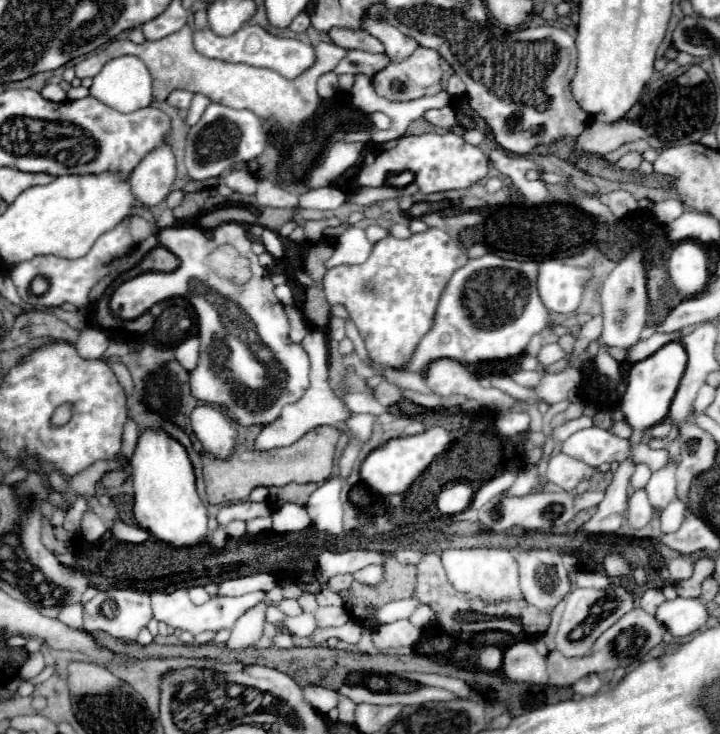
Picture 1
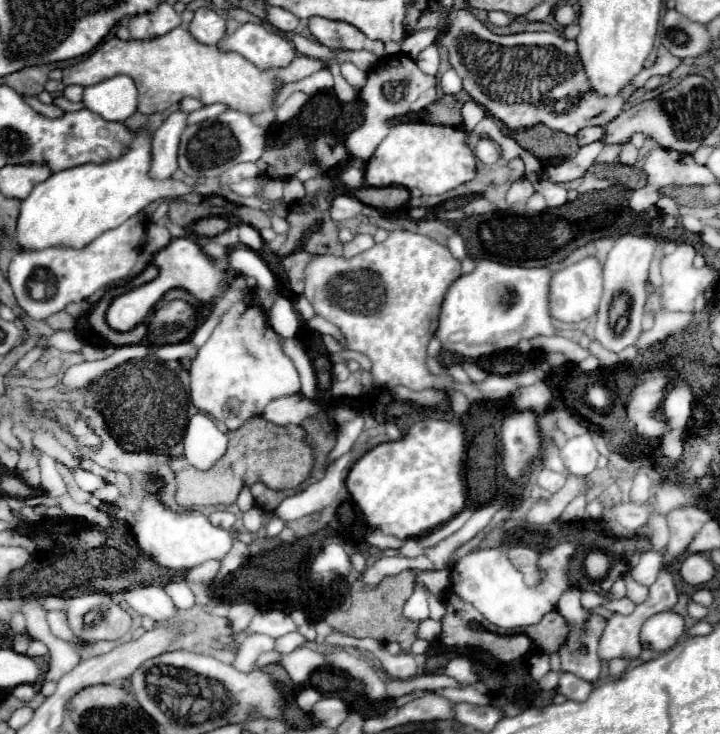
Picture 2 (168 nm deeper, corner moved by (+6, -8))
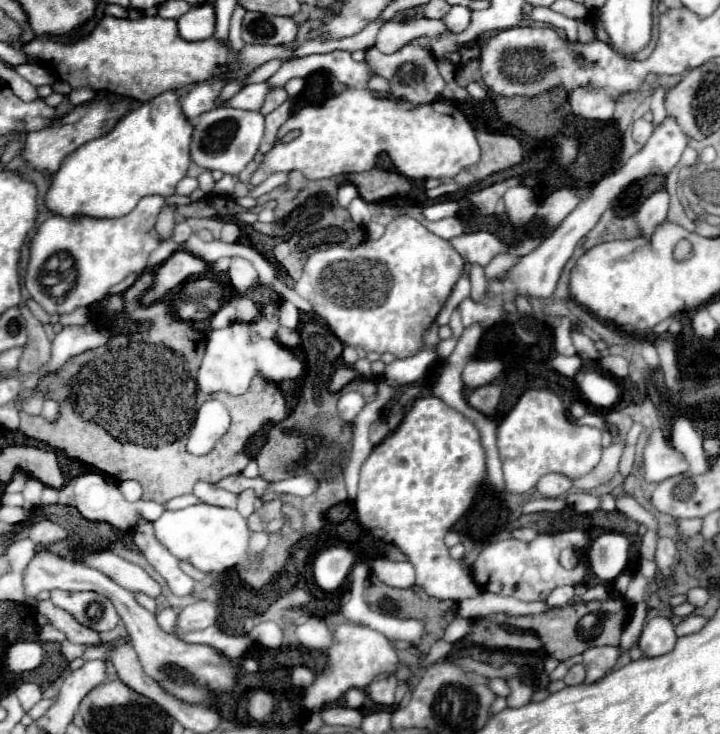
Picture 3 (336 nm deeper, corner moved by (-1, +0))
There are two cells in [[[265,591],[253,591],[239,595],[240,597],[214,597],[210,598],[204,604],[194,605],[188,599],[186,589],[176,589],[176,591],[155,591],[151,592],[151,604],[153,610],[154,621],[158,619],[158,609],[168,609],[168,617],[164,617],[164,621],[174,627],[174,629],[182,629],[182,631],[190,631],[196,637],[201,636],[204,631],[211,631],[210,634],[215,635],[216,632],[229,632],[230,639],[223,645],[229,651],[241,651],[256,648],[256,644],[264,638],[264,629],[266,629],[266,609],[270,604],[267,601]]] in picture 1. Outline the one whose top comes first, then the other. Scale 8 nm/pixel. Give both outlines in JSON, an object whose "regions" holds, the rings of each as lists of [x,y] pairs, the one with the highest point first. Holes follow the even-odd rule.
{"regions":[[[[176,589],[176,591],[155,591],[151,592],[151,604],[153,610],[154,621],[158,619],[158,609],[168,609],[168,617],[164,617],[164,621],[174,627],[174,629],[182,629],[182,631],[190,631],[192,635],[196,637],[201,636],[200,633],[204,631],[211,631],[210,634],[215,635],[216,632],[230,632],[236,624],[236,620],[243,615],[246,610],[254,608],[256,604],[267,600],[265,591],[253,591],[245,593],[245,595],[239,595],[240,597],[214,597],[210,598],[204,604],[194,605],[190,599],[188,599],[188,593],[186,589]]],[[[262,600],[256,604],[254,608],[246,610],[236,620],[236,624],[228,633],[230,639],[224,642],[223,645],[229,651],[241,651],[246,649],[256,648],[256,644],[264,638],[264,629],[266,629],[266,609],[270,603],[267,600]]]]}

